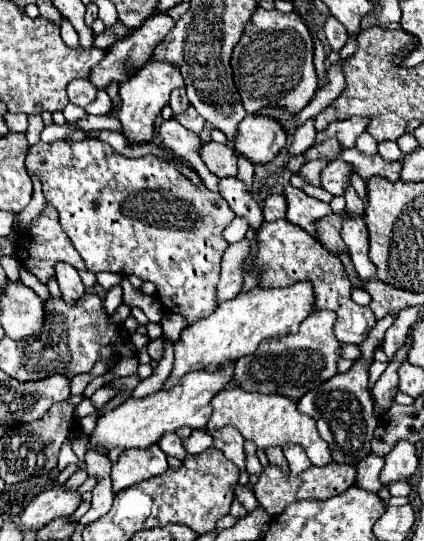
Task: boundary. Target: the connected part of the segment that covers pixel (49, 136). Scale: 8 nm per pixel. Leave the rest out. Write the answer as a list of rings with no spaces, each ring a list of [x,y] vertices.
[[[53,123],[44,127],[42,130],[41,139],[45,143],[52,143],[57,139],[64,139],[75,130],[76,129],[70,126],[68,123],[63,125],[57,125]]]

